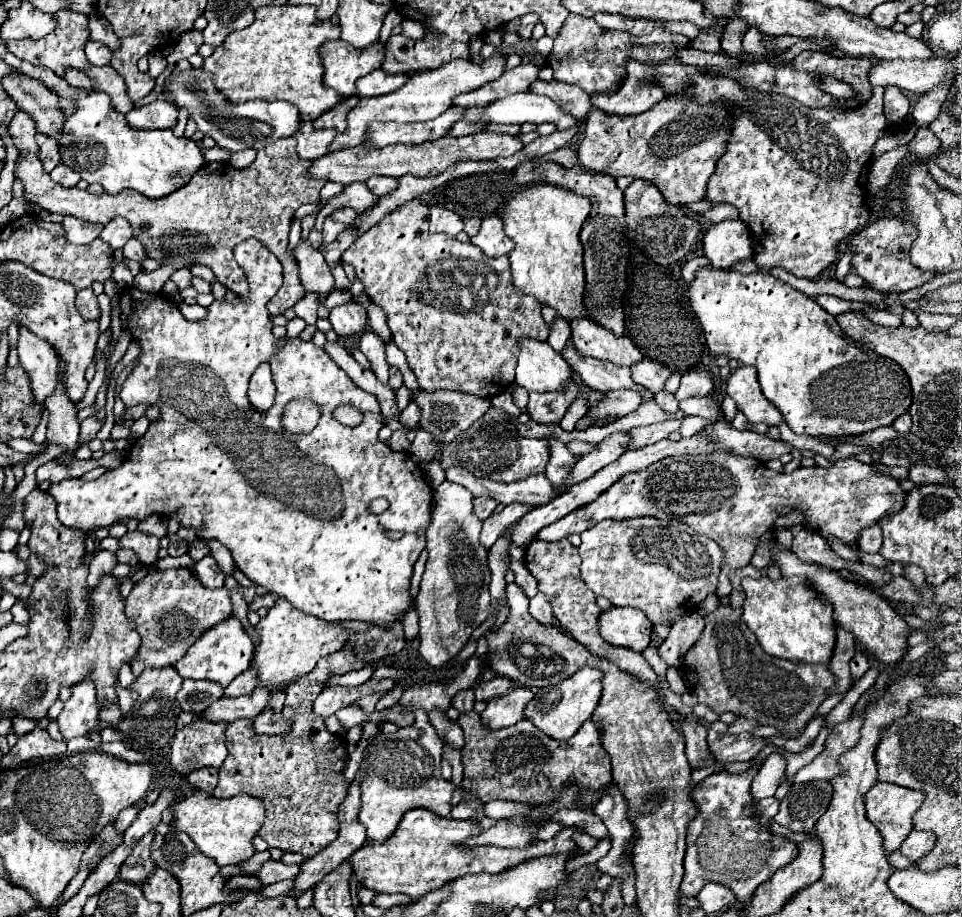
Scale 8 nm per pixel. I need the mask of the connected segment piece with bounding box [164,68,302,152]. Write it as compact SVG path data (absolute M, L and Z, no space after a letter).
M194 68L186 74L178 74L172 80L166 80L164 90L172 92L174 104L188 108L188 116L194 118L194 122L198 124L198 130L202 134L212 136L220 148L226 148L230 152L238 152L244 148L262 150L264 146L268 146L280 138L294 136L294 132L300 130L302 120L292 102L250 100L248 104L232 106L232 104L228 104L228 100L224 100L224 96L220 96L220 92L216 92L212 78L204 76L204 72L200 68Z

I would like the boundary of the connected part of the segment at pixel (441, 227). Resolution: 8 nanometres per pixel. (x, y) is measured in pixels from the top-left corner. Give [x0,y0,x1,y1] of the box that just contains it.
[430,204,464,236]

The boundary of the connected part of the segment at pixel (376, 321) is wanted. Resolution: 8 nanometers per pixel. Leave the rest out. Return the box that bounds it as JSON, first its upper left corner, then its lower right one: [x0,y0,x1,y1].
[367,301,392,345]

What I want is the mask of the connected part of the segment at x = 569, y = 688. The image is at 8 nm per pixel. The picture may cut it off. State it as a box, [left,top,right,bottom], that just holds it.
[524,668,604,740]

